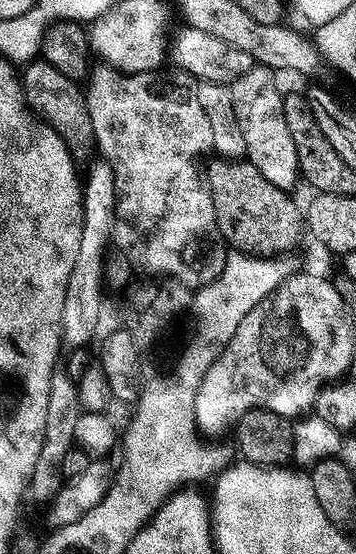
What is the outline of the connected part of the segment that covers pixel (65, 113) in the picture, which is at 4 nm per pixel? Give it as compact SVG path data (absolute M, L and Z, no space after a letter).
M36 58L26 65L21 72L23 96L32 112L38 114L50 128L57 130L57 134L67 144L67 149L76 157L82 158L87 151L92 151L95 142L93 118L89 118L89 106L82 88L76 81L70 80L57 66L48 60Z

